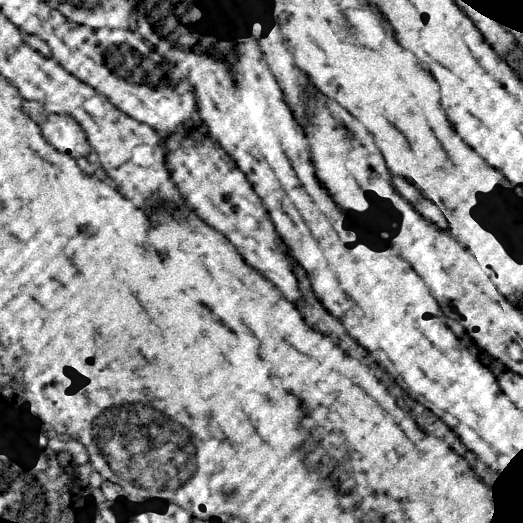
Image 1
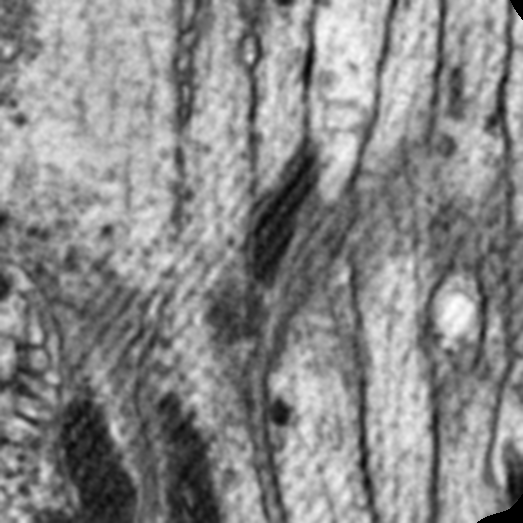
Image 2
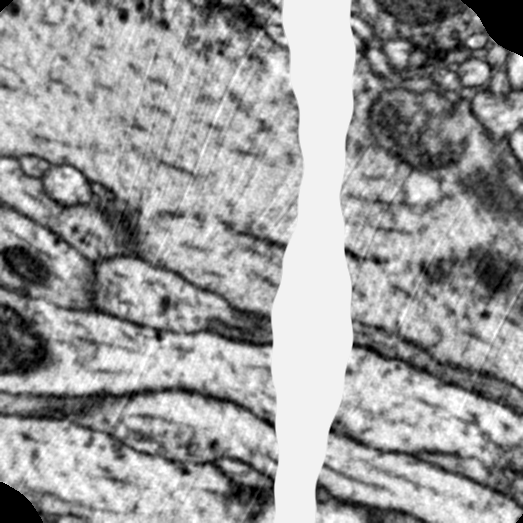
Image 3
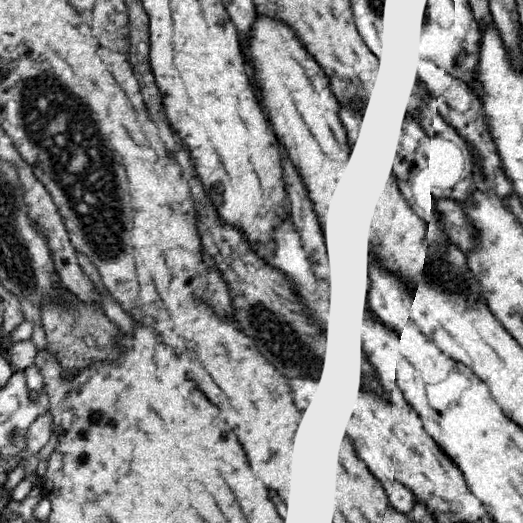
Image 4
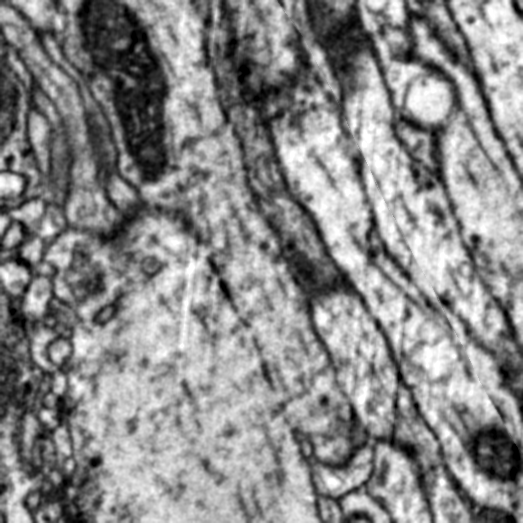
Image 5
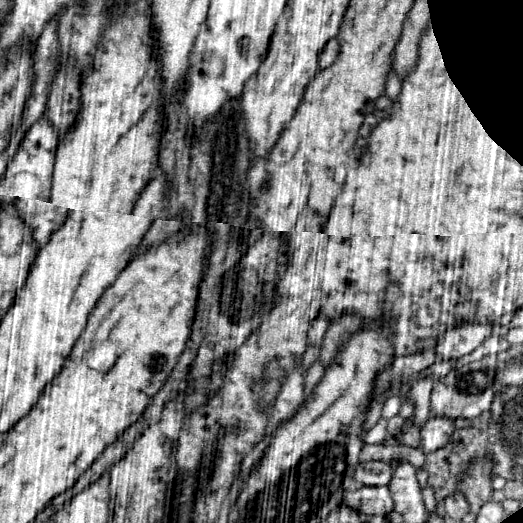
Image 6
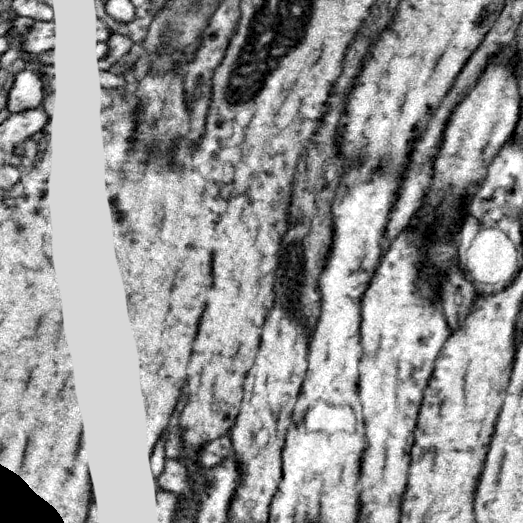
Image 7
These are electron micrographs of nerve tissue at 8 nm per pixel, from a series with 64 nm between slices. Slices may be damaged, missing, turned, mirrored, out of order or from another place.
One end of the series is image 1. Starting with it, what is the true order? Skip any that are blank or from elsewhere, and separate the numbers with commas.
1, 3, 5, 7, 4, 2, 6

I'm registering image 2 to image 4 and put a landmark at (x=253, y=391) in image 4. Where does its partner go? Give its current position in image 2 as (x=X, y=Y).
(x=222, y=209)

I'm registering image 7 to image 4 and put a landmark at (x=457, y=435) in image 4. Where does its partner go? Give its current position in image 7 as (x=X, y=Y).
(x=303, y=455)

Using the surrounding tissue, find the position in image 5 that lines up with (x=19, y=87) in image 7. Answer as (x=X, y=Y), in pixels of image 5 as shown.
(x=11, y=279)

